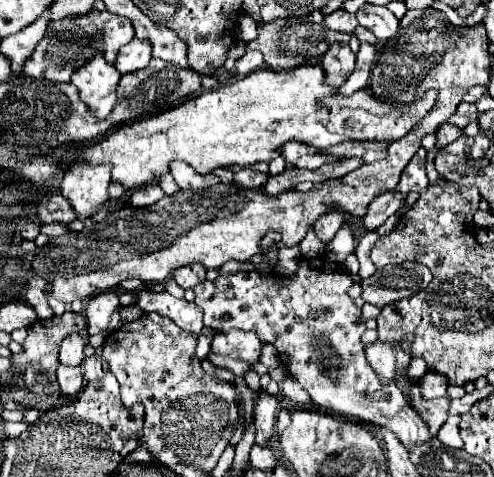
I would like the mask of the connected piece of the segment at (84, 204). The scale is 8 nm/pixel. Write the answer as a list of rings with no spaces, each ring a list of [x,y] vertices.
[[[73,162],[63,176],[61,194],[71,202],[77,212],[77,220],[87,220],[97,214],[109,200],[109,166],[91,166],[85,162]]]

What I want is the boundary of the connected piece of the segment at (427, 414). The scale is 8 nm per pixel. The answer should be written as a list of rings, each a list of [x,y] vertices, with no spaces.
[[[417,388],[411,390],[411,400],[415,412],[427,422],[433,436],[437,436],[441,424],[447,420],[449,410],[449,398],[435,398],[435,400],[423,400],[421,392]]]

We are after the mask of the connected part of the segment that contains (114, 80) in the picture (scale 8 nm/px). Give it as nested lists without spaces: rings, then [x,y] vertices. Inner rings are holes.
[[[97,54],[73,74],[71,84],[79,88],[79,96],[89,106],[91,116],[95,116],[97,120],[105,120],[117,104],[119,78],[119,70],[107,64],[101,54]]]

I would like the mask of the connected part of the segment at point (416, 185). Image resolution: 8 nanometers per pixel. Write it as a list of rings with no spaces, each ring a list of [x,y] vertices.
[[[419,148],[415,158],[411,158],[411,162],[405,166],[403,174],[401,174],[401,182],[395,190],[399,190],[401,194],[411,194],[411,192],[423,192],[429,186],[427,174],[425,174],[425,148]]]

